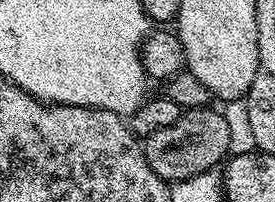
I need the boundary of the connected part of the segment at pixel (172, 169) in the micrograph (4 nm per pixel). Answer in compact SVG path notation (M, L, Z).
M212 106L182 110L173 125L159 129L143 139L147 165L151 165L151 169L155 169L155 173L159 173L159 177L166 183L172 185L203 174L204 171L214 170L230 154L233 131L228 121L213 110Z

